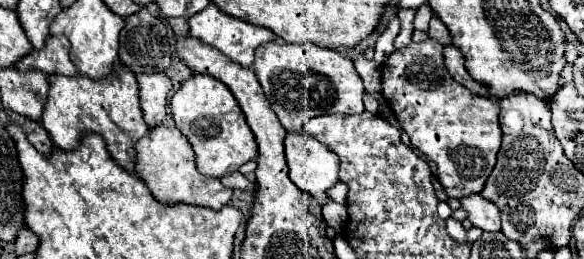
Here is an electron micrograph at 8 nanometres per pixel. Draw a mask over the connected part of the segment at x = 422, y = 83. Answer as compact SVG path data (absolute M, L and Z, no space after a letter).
M427 37L421 43L409 43L391 53L391 57L381 67L381 81L383 81L383 99L395 111L399 125L411 139L411 147L419 149L421 153L429 155L439 169L439 181L445 187L449 197L461 199L463 195L479 193L493 171L497 151L501 147L501 127L499 127L499 105L493 99L477 97L467 87L459 85L445 67L443 57L445 45L437 39Z

